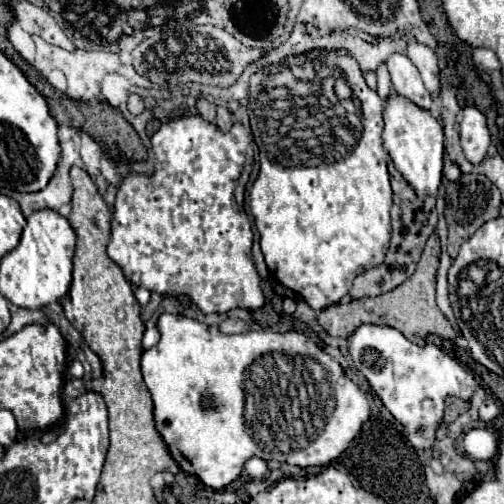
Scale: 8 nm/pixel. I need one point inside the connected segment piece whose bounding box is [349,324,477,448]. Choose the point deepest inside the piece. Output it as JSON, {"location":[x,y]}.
{"location":[412,382]}

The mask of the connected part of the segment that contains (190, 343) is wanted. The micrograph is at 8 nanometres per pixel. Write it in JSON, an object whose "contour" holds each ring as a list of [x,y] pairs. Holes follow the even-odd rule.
{"contour":[[[161,314],[157,328],[161,332],[161,340],[157,346],[153,346],[151,350],[145,350],[141,356],[141,370],[143,370],[143,380],[153,396],[153,404],[155,404],[155,422],[157,422],[157,430],[163,436],[171,456],[175,458],[175,462],[179,464],[179,468],[187,474],[197,476],[205,486],[213,488],[213,490],[223,490],[227,488],[233,480],[237,480],[243,472],[243,466],[249,458],[259,456],[263,460],[277,460],[277,462],[285,462],[285,464],[293,464],[293,466],[327,466],[329,462],[337,460],[343,450],[353,442],[353,438],[359,434],[363,422],[367,422],[369,418],[369,402],[365,398],[365,392],[345,376],[343,368],[331,358],[327,356],[311,338],[291,330],[285,334],[275,334],[275,332],[265,332],[265,330],[251,330],[245,334],[221,334],[217,326],[205,326],[193,318],[187,316],[179,316],[179,314]],[[205,396],[211,396],[215,408],[213,410],[205,410],[201,408],[201,400]]]}

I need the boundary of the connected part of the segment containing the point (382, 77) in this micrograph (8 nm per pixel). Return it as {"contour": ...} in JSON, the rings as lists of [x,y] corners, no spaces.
{"contour":[[[381,62],[377,68],[377,94],[385,100],[391,94],[391,80],[389,80],[389,72],[387,66]]]}

